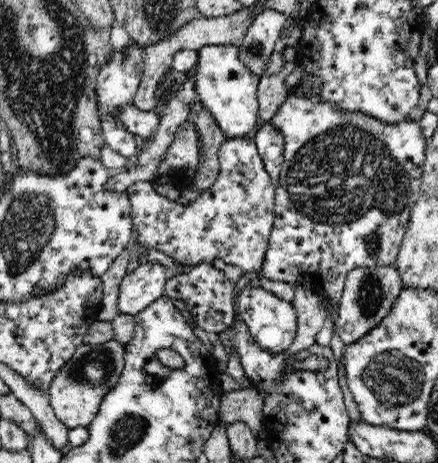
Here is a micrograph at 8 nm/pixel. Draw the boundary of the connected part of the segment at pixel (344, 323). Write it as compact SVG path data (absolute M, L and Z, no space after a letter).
M395 262L377 264L375 266L355 266L347 272L343 282L343 292L340 298L340 309L337 334L345 345L363 338L371 328L379 324L379 320L388 314L403 288L402 278L396 269Z

